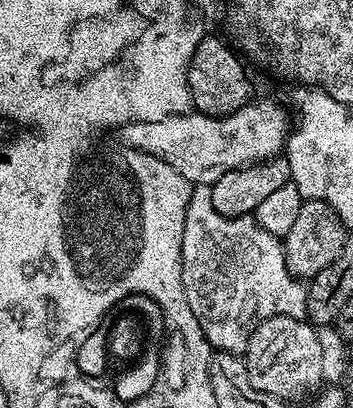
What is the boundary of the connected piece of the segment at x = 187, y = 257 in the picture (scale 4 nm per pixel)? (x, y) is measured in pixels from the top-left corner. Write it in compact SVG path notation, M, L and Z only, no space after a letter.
M197 185L190 196L190 204L185 209L186 224L182 233L182 287L185 288L187 303L190 304L195 319L197 319L202 326L202 332L205 333L206 340L209 341L213 351L240 356L247 350L252 329L256 327L259 322L265 322L266 319L273 318L274 316L290 316L291 318L303 319L305 315L307 315L308 287L301 279L294 277L286 268L286 264L284 263L284 243L281 239L275 238L272 234L263 230L260 225L257 224L255 217L227 218L218 212L214 212L214 200L210 200L211 191L211 185Z

